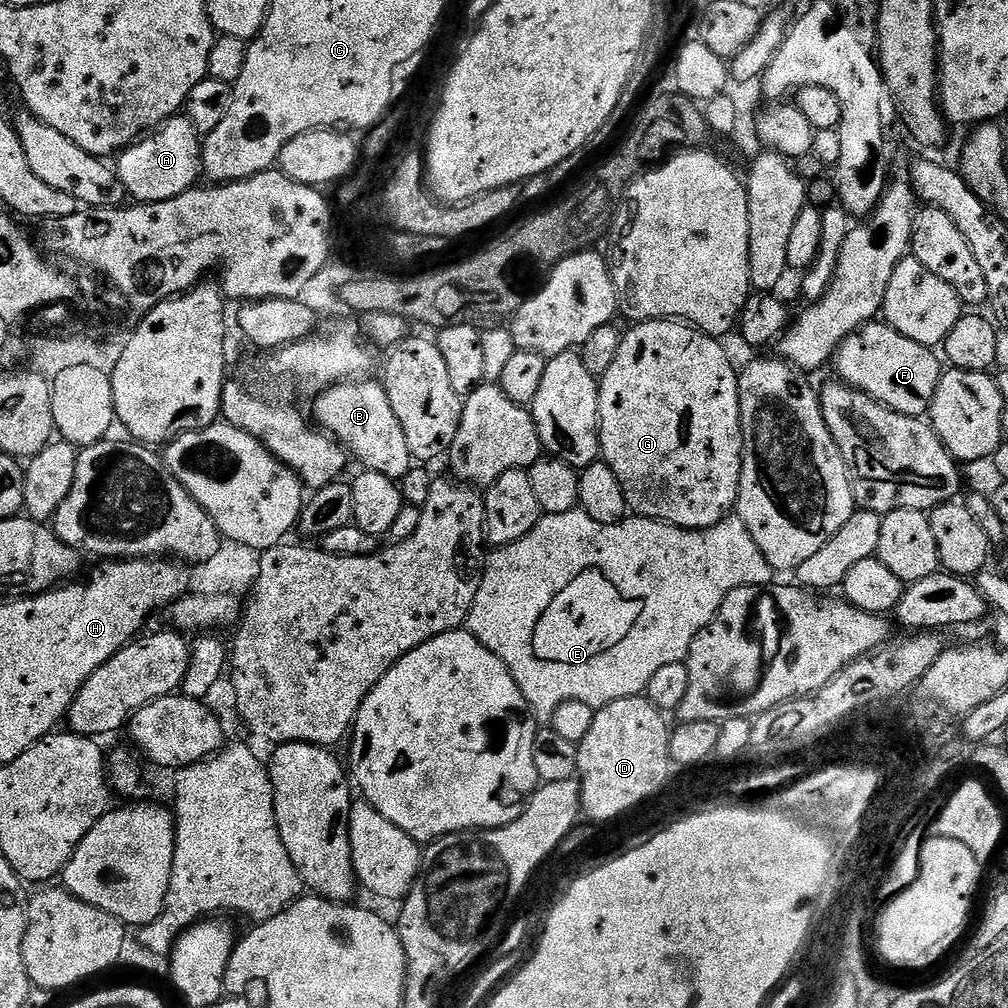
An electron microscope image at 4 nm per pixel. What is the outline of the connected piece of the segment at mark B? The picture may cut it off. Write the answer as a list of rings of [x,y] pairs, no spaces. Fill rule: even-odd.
[[[353,378],[325,388],[315,397],[315,423],[355,459],[357,456],[367,471],[386,474],[399,482],[414,464],[410,446],[406,446],[406,434],[402,434],[402,426],[394,418],[394,410],[390,410],[390,398],[384,392],[383,383],[375,384],[368,379]]]

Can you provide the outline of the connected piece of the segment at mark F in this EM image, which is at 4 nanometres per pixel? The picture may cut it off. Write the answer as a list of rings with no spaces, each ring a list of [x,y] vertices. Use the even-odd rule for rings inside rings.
[[[887,322],[865,324],[859,332],[850,334],[836,351],[835,364],[840,375],[837,377],[843,383],[865,392],[870,399],[894,412],[917,418],[931,409],[934,390],[938,390],[942,375],[941,357],[933,349],[898,334]]]

